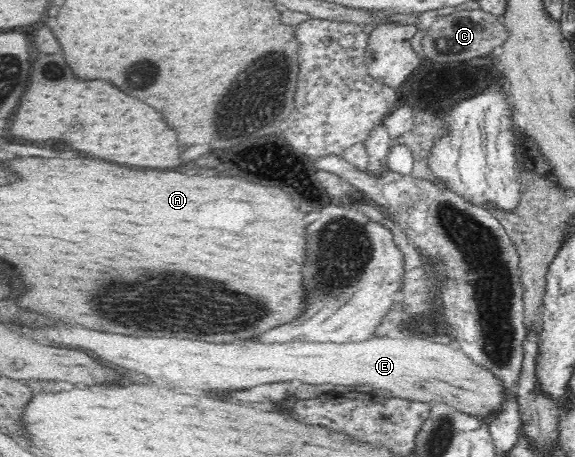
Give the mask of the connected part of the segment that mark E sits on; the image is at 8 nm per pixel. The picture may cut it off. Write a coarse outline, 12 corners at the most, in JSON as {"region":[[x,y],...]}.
{"region":[[37,326],[117,385],[390,390],[490,420],[503,386],[429,340],[215,344]]}

